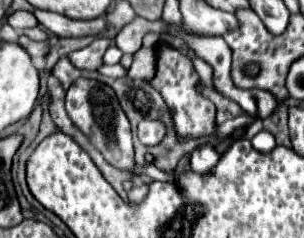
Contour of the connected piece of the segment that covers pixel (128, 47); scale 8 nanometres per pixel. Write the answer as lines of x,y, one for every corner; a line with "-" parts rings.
135,18
127,24
115,38
115,46
125,54
135,54
141,48
141,40
147,32
163,32
163,22
147,22
143,18

